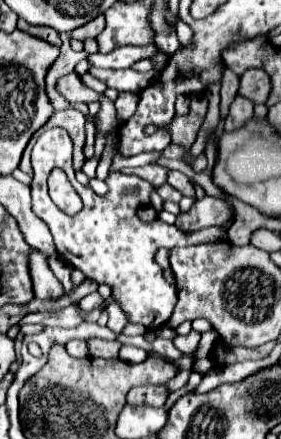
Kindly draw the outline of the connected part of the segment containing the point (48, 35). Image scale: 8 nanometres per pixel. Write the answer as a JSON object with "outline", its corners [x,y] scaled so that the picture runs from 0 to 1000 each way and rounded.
{"outline":[[[68,46],[60,64],[68,64],[68,68],[82,68],[82,73],[96,73],[96,77],[110,77],[110,82],[132,82],[132,87],[146,87],[146,91],[174,96],[174,100],[196,100],[196,105],[210,105],[210,100],[217,100],[217,87],[210,87],[210,77],[203,77],[189,64],[110,59],[110,55],[96,55],[89,46]]]}

